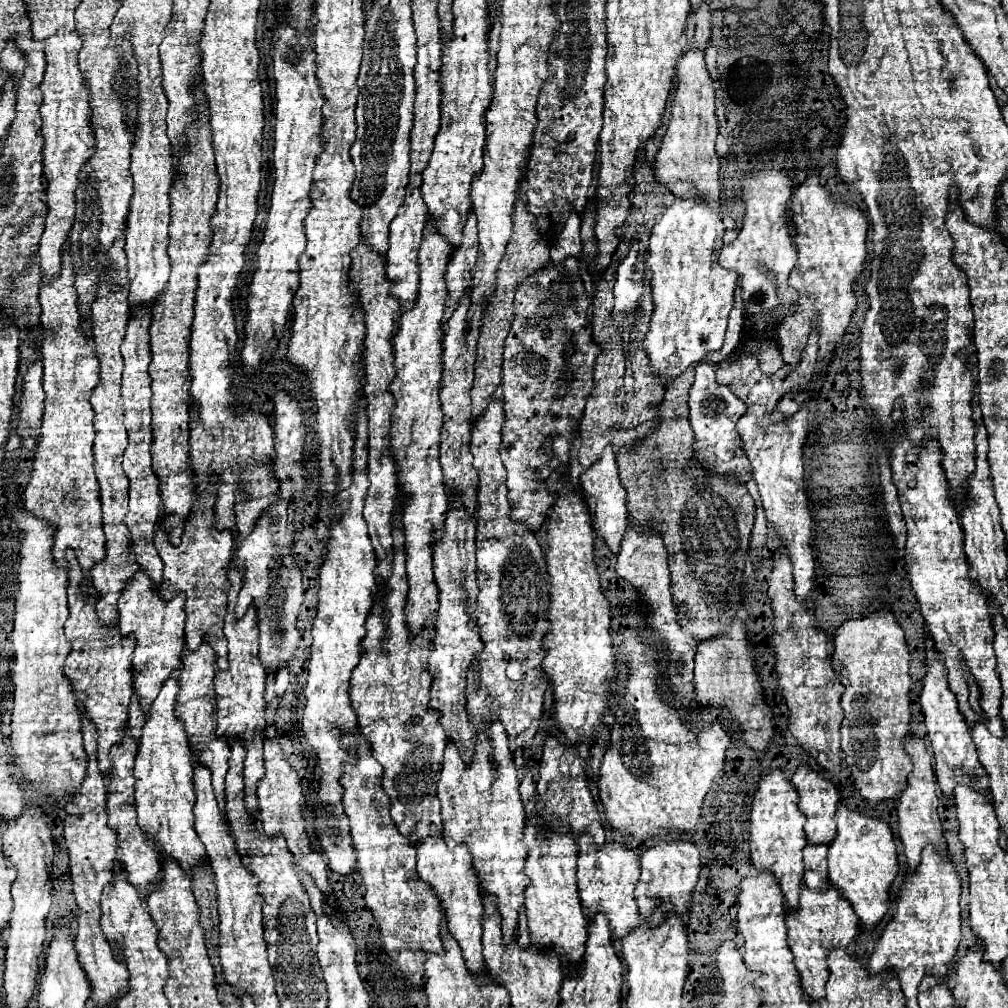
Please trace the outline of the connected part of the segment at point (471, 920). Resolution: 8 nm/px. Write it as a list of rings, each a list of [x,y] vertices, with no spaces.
[[[433,829],[433,837],[427,837],[421,845],[417,845],[417,873],[429,887],[433,887],[433,893],[443,905],[445,919],[447,919],[447,931],[451,937],[459,943],[465,959],[465,967],[473,975],[477,975],[477,981],[481,983],[481,975],[485,975],[485,963],[481,953],[481,917],[483,917],[483,903],[479,895],[479,881],[471,865],[471,855],[467,847],[457,845],[455,849],[449,849],[445,839],[439,837],[439,833]]]

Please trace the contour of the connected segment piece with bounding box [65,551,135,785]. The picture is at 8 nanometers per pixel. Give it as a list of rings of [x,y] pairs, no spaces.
[[[73,551],[67,553],[67,563],[69,563],[69,589],[67,589],[67,595],[69,595],[69,609],[71,609],[71,615],[65,623],[65,635],[71,643],[71,653],[65,661],[65,677],[73,683],[73,689],[75,689],[75,695],[77,695],[77,711],[79,715],[83,717],[83,713],[87,715],[87,719],[93,721],[99,737],[97,737],[97,763],[101,767],[101,773],[103,777],[107,779],[107,785],[111,785],[111,757],[109,757],[109,751],[111,747],[119,745],[121,739],[123,739],[123,731],[127,727],[127,711],[129,711],[129,701],[131,701],[131,695],[133,695],[133,687],[131,687],[131,663],[129,663],[129,657],[133,655],[133,639],[123,639],[117,631],[111,633],[107,627],[103,627],[99,621],[97,621],[97,613],[95,613],[95,597],[93,593],[83,599],[81,593],[79,593],[79,585],[81,585],[81,567],[77,565],[77,557],[73,555]]]

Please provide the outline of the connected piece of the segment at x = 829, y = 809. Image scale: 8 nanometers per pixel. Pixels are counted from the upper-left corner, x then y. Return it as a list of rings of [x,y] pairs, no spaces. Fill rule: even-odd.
[[[807,765],[797,767],[791,783],[799,795],[797,805],[807,817],[807,845],[829,845],[837,831],[837,823],[833,821],[839,803],[837,789]]]

